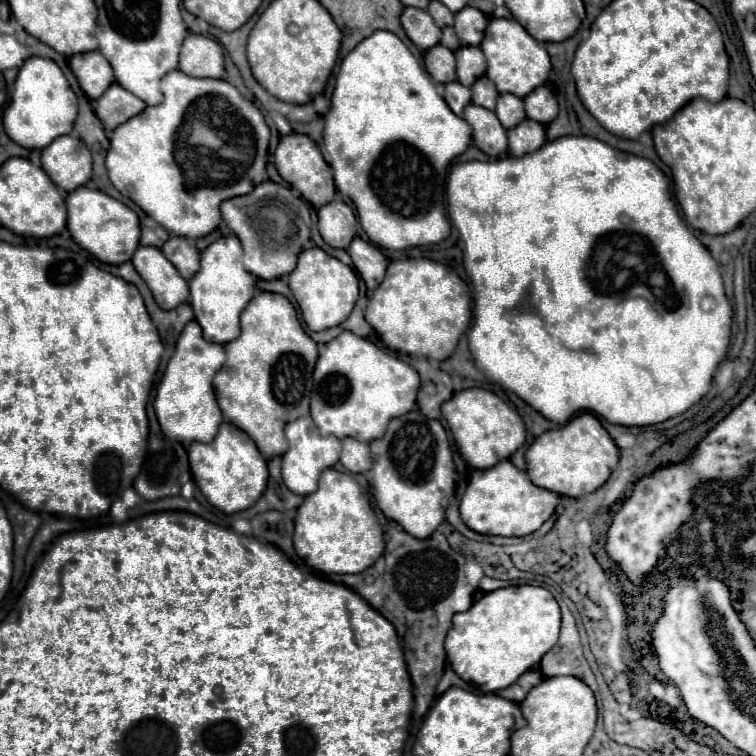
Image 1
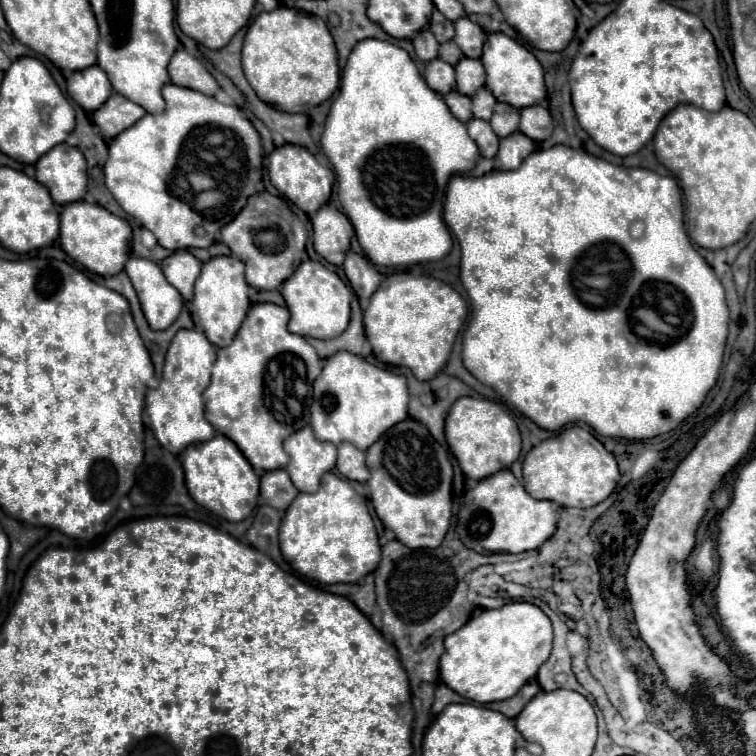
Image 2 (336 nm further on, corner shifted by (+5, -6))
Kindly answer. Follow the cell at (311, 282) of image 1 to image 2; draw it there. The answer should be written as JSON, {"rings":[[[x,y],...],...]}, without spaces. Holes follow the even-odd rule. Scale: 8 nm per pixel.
{"rings":[[[317,260],[301,262],[299,268],[293,272],[293,276],[285,280],[281,294],[291,312],[289,330],[293,334],[327,340],[339,336],[349,324],[349,302],[353,298],[353,292],[335,272],[331,272]]]}

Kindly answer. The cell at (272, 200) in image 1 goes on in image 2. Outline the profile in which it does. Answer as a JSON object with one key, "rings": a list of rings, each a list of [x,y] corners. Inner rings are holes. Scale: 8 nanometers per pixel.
{"rings":[[[259,192],[255,196],[249,198],[247,206],[229,222],[221,228],[221,240],[231,248],[231,252],[245,264],[245,278],[247,278],[247,284],[257,288],[257,290],[279,290],[281,284],[295,272],[297,264],[301,262],[301,254],[305,252],[305,242],[307,242],[307,230],[305,230],[305,224],[297,218],[297,214],[289,208],[289,204],[279,198],[279,196],[271,196],[269,192]],[[271,226],[277,228],[287,246],[283,252],[277,252],[277,254],[263,254],[253,238],[259,230]]]}

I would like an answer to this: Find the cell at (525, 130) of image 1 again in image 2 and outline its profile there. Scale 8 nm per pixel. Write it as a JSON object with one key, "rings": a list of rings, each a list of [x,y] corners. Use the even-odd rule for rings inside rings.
{"rings":[[[521,132],[501,138],[501,146],[497,152],[497,162],[499,162],[497,168],[499,170],[515,170],[515,168],[519,168],[523,158],[527,158],[527,154],[531,154],[533,150],[535,150],[535,142]]]}

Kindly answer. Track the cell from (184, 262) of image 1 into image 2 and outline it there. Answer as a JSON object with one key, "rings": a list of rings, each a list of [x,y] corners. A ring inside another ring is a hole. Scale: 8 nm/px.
{"rings":[[[177,250],[161,262],[161,268],[167,282],[175,286],[185,300],[191,300],[193,284],[201,272],[201,260],[197,260],[189,250]]]}

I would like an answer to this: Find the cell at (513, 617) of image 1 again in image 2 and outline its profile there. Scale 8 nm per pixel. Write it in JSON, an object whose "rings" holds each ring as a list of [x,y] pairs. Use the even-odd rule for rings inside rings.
{"rings":[[[509,602],[495,610],[479,610],[457,632],[445,638],[445,652],[441,656],[441,680],[459,696],[479,704],[507,700],[517,690],[535,678],[539,666],[549,658],[553,642],[553,628],[549,616],[531,602]]]}

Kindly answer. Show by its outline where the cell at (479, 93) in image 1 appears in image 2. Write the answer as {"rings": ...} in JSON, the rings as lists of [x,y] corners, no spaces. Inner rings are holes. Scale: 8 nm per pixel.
{"rings":[[[479,88],[475,96],[471,96],[473,100],[473,116],[481,118],[481,120],[489,120],[493,114],[493,108],[497,104],[495,96],[487,90],[487,88]]]}

